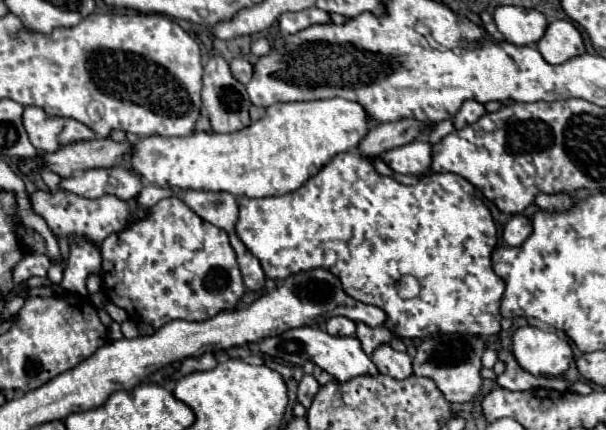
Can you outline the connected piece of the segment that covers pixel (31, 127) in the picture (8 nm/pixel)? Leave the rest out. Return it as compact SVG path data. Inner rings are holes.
M26 106L22 122L32 146L40 152L54 152L58 146L64 146L68 142L96 138L96 134L86 124L74 118L48 116L38 106Z

